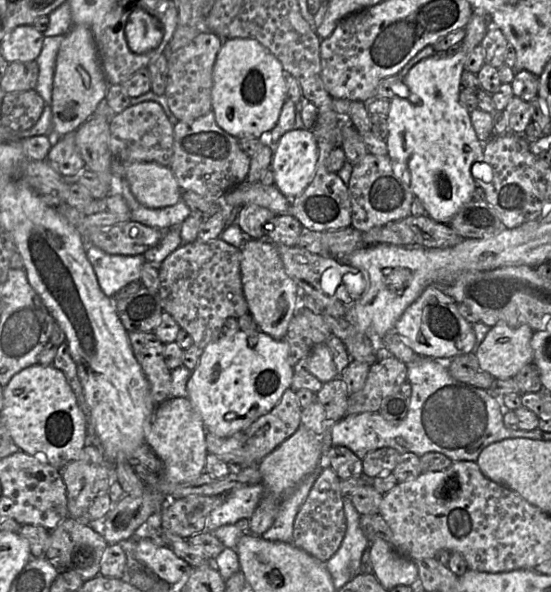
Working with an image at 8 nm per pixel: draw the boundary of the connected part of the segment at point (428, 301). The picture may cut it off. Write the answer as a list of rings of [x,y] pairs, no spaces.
[[[439,285],[426,287],[403,312],[394,330],[417,355],[437,361],[449,361],[458,355],[474,352],[476,338],[472,324],[462,317],[455,300],[441,288]]]

